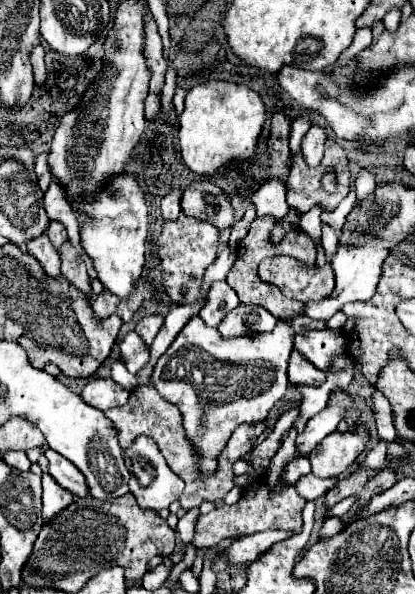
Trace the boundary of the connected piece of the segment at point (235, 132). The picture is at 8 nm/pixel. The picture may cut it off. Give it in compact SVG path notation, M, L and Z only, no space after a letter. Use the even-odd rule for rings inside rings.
M208 80L192 86L186 94L184 112L178 118L182 162L196 174L216 174L224 164L234 166L234 158L244 158L244 154L258 144L264 126L264 122L258 122L258 116L260 120L266 120L264 104L260 96L244 84ZM250 116L256 116L256 120L248 122Z

